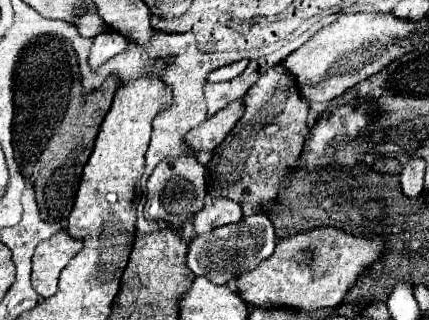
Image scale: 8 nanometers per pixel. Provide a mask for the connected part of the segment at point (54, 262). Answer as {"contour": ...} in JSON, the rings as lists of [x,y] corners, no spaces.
{"contour":[[[65,229],[47,241],[41,241],[33,255],[33,287],[39,297],[47,299],[57,291],[61,269],[83,249],[81,239],[73,239]]]}

